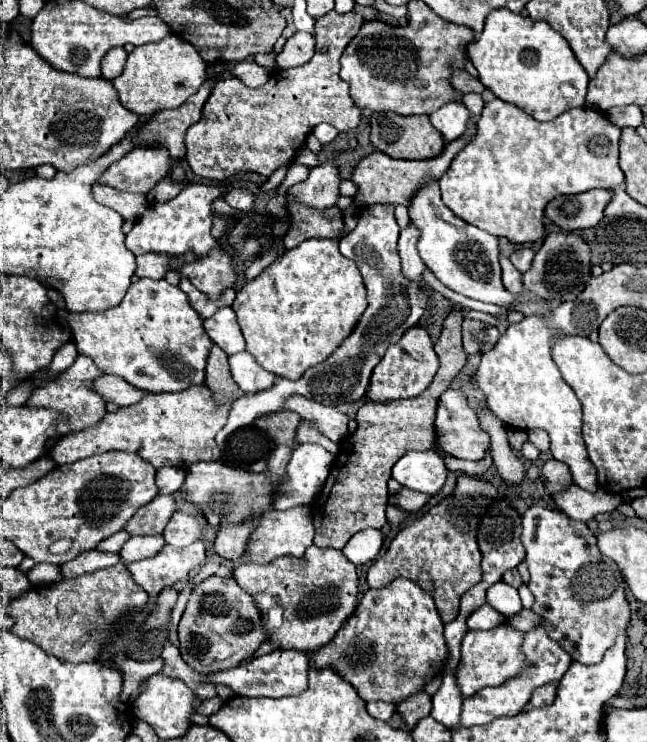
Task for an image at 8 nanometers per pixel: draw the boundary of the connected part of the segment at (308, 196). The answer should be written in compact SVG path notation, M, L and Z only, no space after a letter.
M324 162L310 170L308 180L288 190L288 204L298 200L312 208L334 206L340 198L340 168L336 162Z

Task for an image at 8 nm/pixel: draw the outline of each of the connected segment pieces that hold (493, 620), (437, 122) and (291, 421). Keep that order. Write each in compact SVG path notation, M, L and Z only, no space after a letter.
M482 604L468 616L466 626L468 630L492 630L494 626L500 626L504 620L506 618L498 610L494 610L490 604Z
M450 102L430 114L430 122L436 126L436 130L442 134L444 142L452 142L460 138L466 132L466 124L470 120L470 112L462 102Z
M282 410L278 414L266 414L256 420L256 426L268 432L268 436L282 446L294 446L296 442L296 430L300 426L302 418L296 412Z

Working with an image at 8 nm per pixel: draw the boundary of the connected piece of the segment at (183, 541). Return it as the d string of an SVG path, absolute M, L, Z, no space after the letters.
M176 512L170 518L170 522L168 522L162 536L164 536L166 544L188 546L188 544L192 544L192 542L196 542L200 538L200 524L192 516Z

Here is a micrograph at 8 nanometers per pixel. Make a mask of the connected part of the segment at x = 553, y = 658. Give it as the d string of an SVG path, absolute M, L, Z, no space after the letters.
M536 626L534 630L524 634L524 642L522 642L522 652L526 656L526 666L522 670L522 674L518 674L516 678L510 678L508 682L504 682L502 686L496 688L482 688L480 692L476 692L474 696L466 698L462 704L462 714L460 714L460 726L478 726L478 724L490 724L496 718L502 716L516 716L524 710L524 706L528 704L532 692L544 684L550 682L558 682L564 672L570 668L572 658L570 654L566 654L566 650L562 650L558 646L558 642L550 640L546 630L542 630L542 626Z

